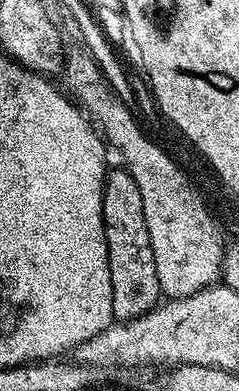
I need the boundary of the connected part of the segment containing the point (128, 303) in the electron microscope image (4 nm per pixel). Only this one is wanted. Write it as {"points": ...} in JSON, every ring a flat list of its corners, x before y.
{"points":[[125,168,111,169,102,189,102,219,108,244,108,272,112,276,112,312,119,322,139,318,159,305,163,297,156,276,155,257,144,220,143,197]]}

